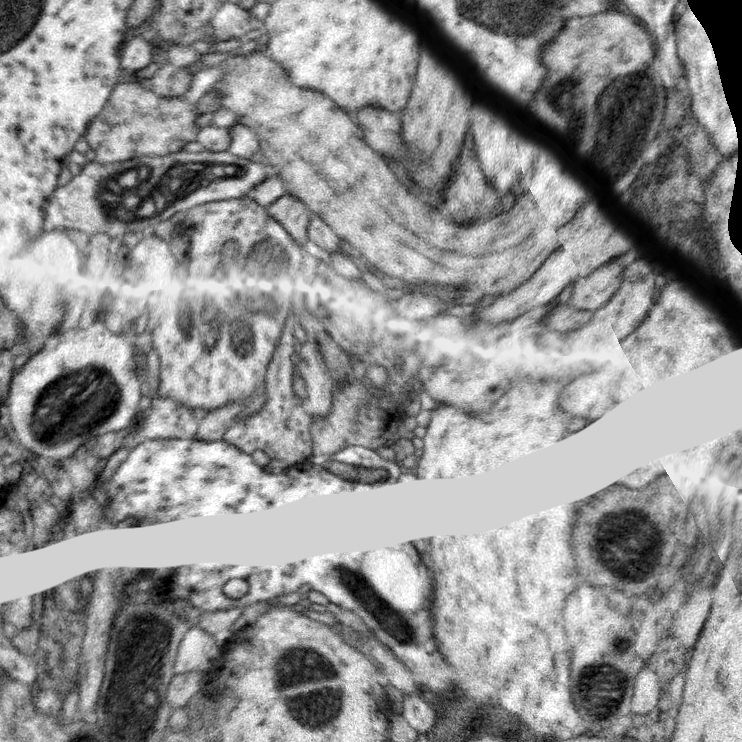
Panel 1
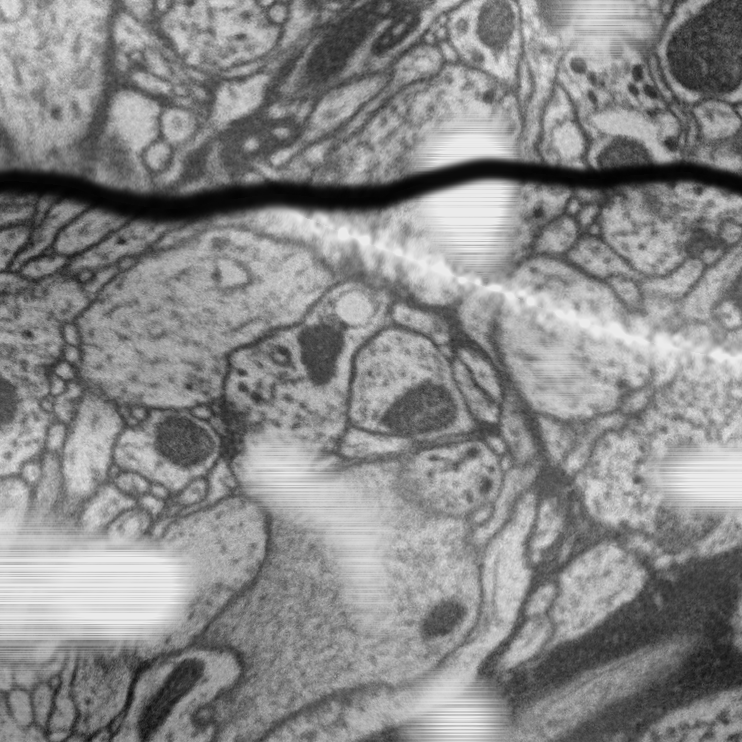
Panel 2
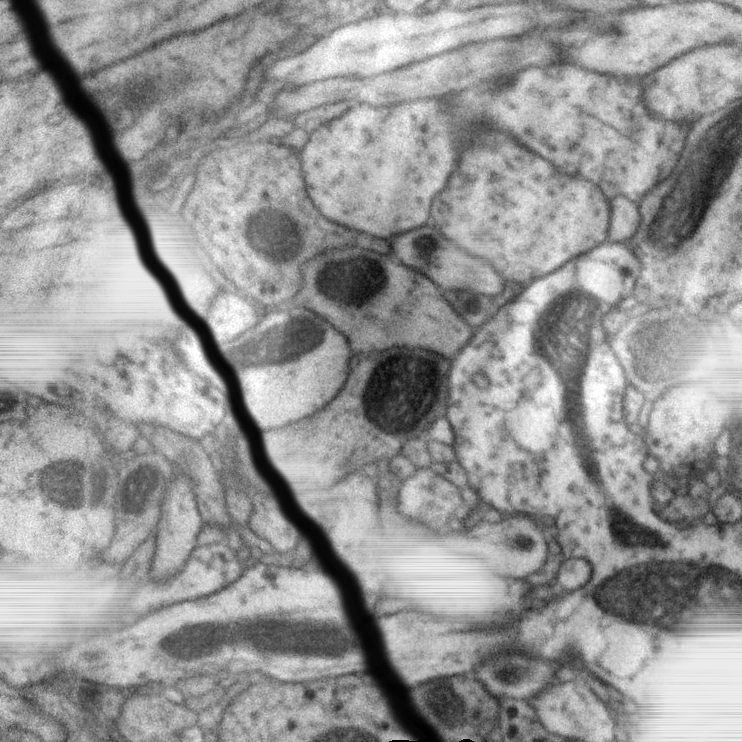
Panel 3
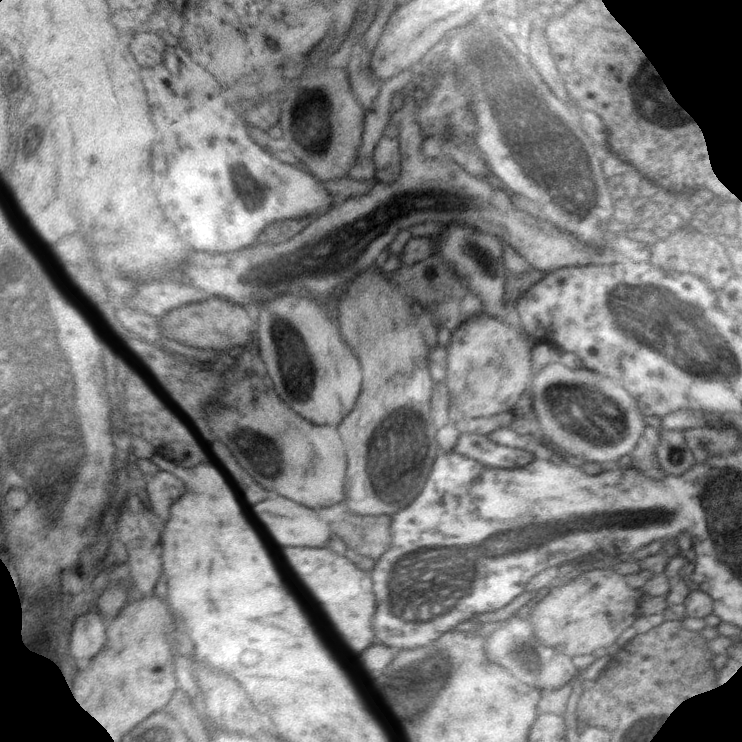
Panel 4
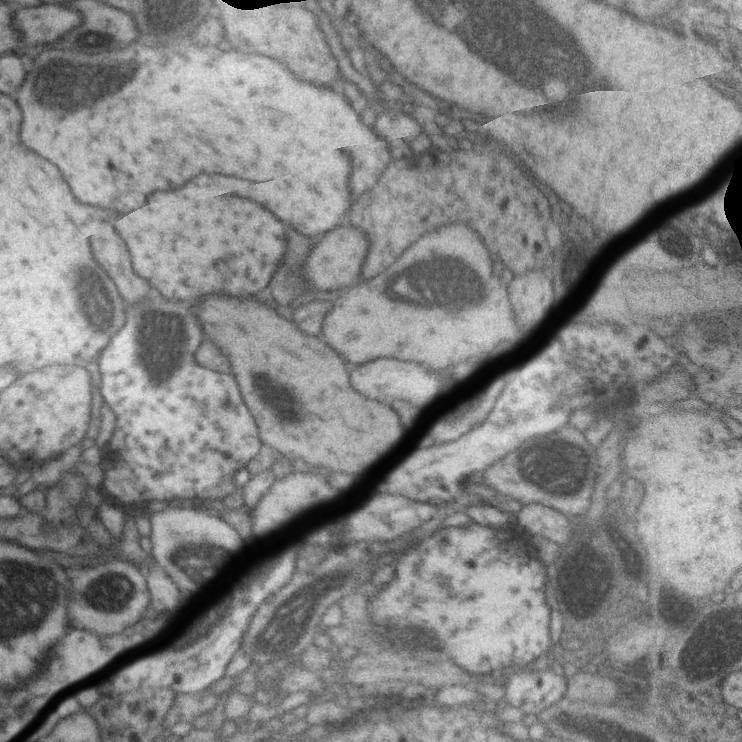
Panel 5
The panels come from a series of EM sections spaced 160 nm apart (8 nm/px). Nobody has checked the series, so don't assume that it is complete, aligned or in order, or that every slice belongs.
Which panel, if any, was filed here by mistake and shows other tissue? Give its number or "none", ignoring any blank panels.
2

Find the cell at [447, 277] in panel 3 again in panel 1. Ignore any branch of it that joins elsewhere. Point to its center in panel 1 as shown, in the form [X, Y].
[623, 309]

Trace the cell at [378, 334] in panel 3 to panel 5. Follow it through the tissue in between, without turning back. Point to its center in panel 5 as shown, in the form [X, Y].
[446, 305]

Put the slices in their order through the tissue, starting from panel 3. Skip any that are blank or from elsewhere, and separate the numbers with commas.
3, 4, 5, 1

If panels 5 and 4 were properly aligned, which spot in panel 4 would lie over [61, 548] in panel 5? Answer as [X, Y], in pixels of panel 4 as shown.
[688, 521]

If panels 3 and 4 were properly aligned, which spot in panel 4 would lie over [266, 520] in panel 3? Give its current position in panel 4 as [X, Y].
[412, 169]

